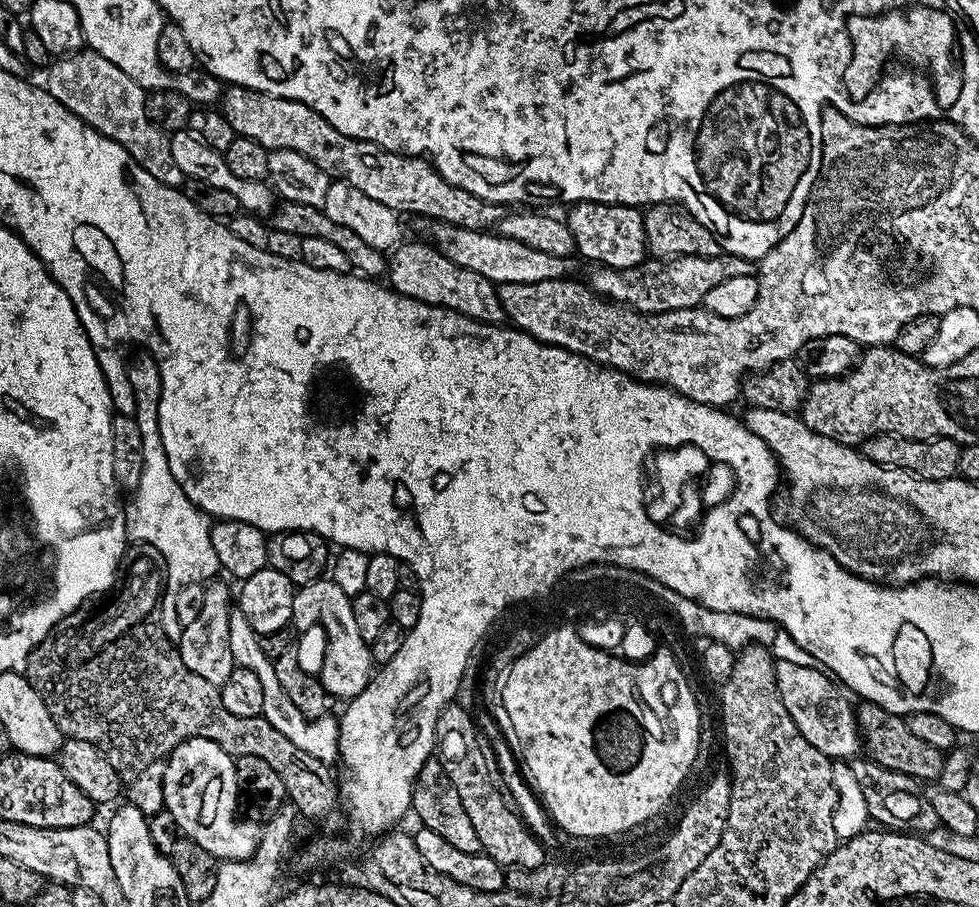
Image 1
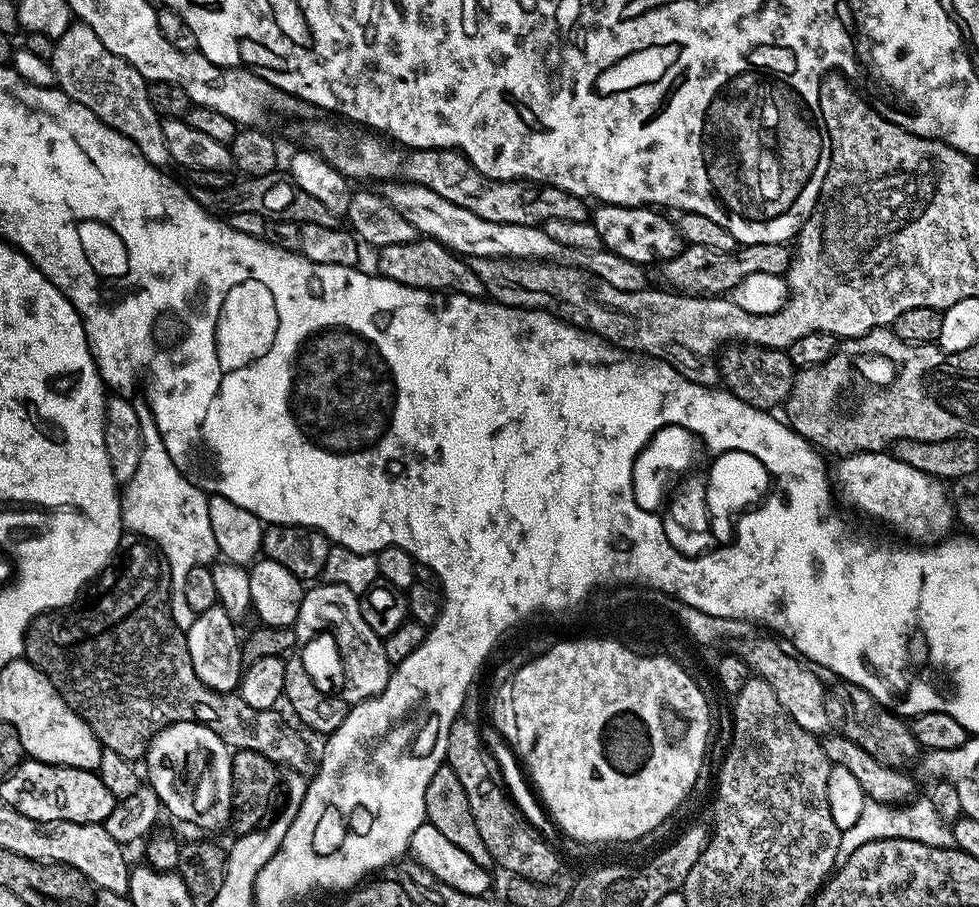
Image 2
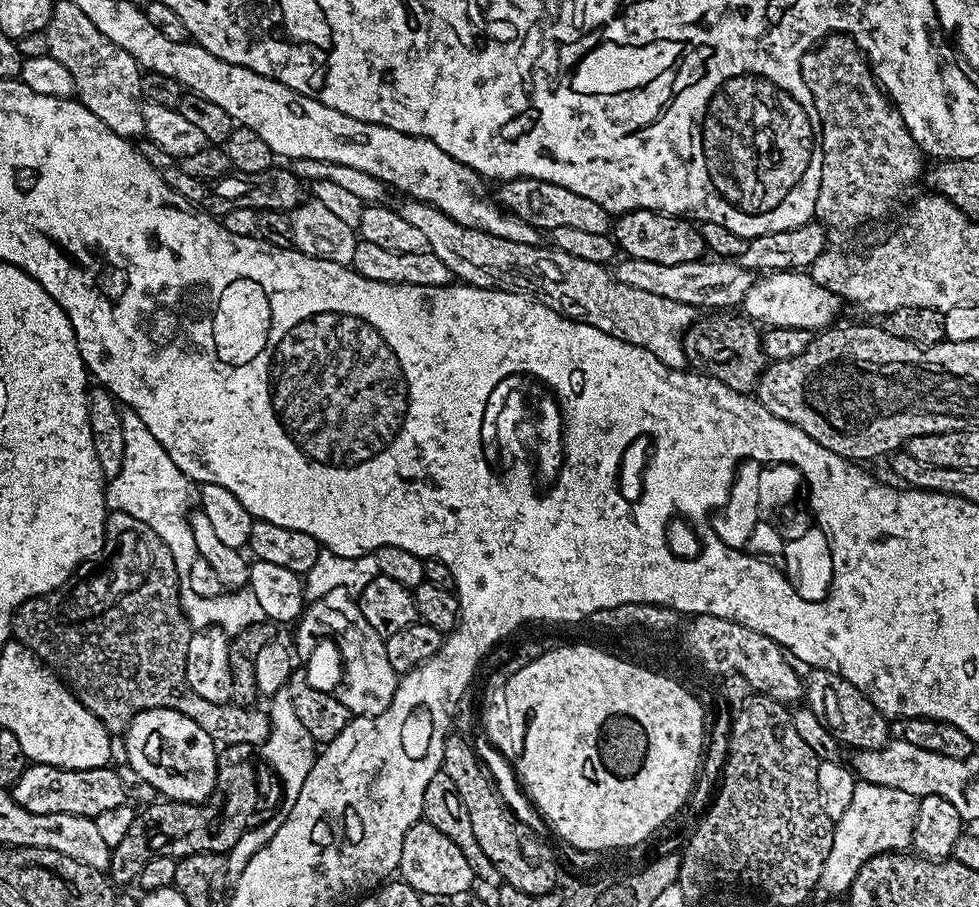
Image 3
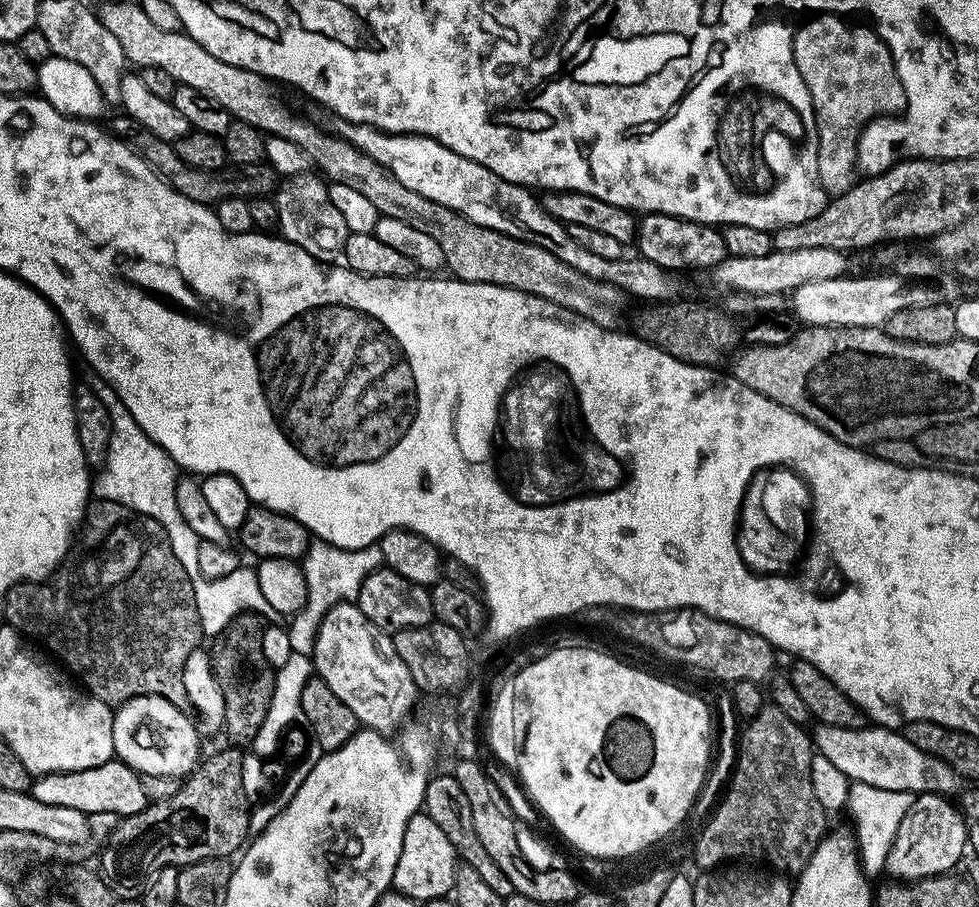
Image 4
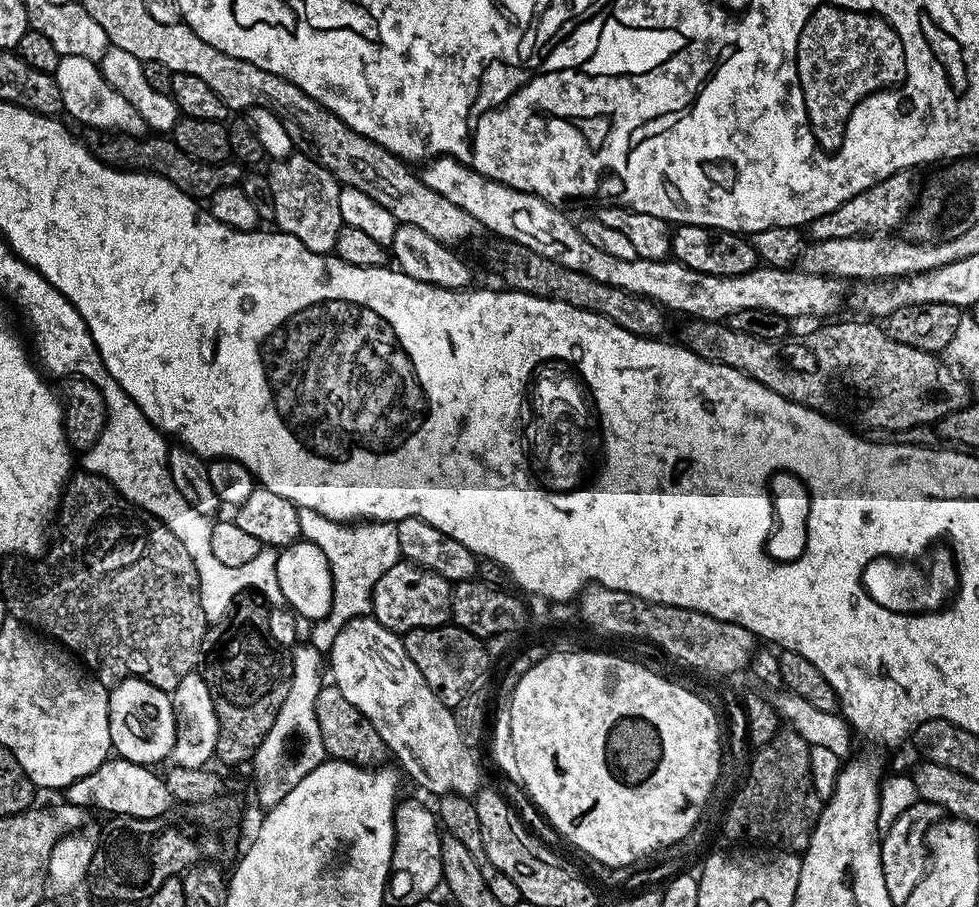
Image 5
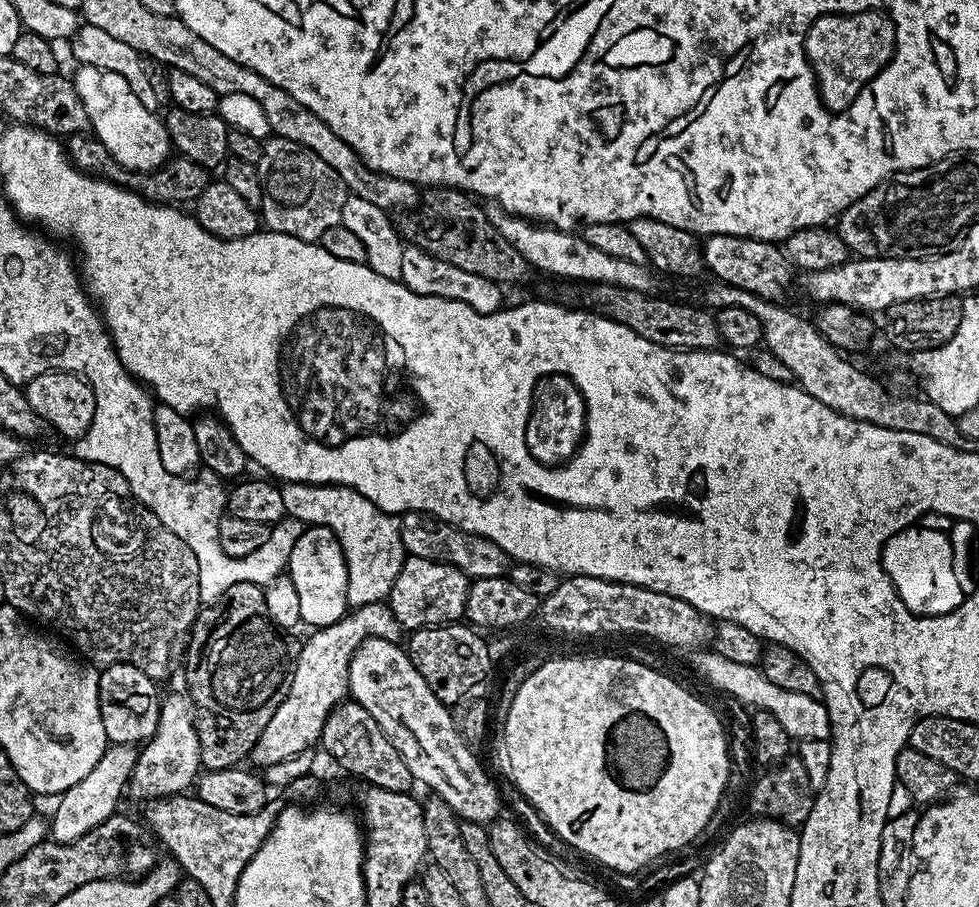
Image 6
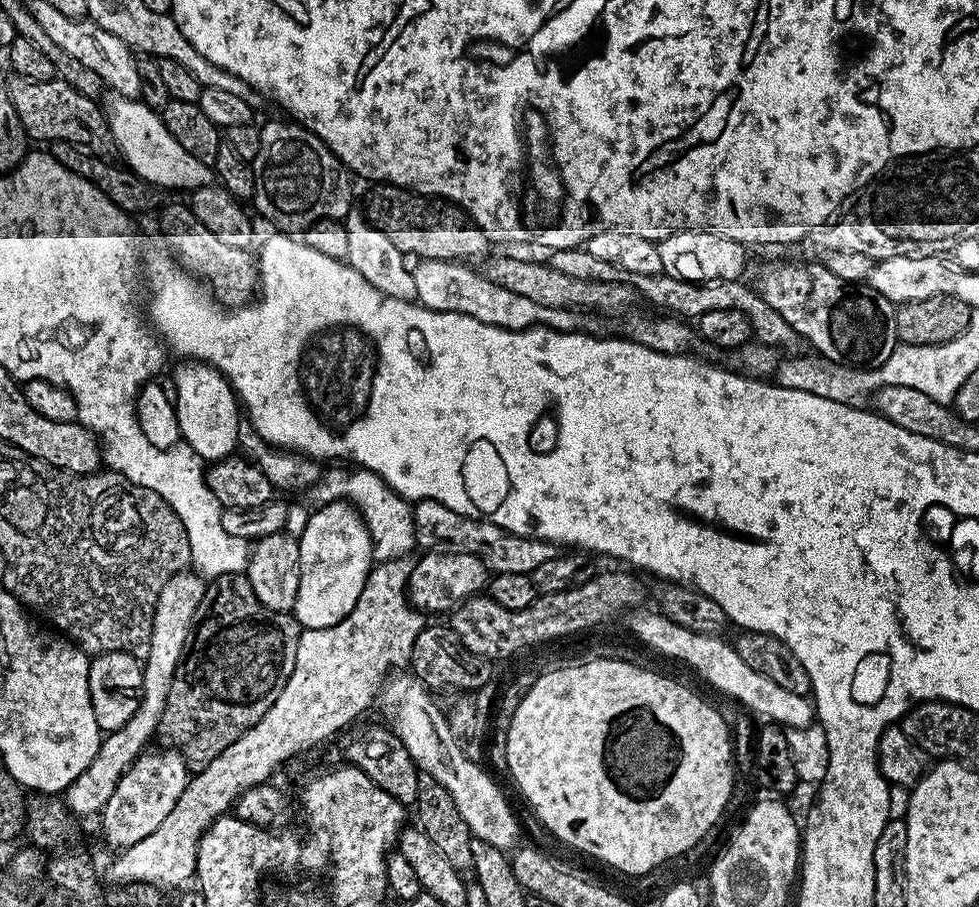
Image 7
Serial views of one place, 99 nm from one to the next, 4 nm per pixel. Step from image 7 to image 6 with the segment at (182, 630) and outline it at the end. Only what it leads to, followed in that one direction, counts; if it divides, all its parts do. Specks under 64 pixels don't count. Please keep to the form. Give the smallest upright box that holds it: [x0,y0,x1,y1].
[50,743,137,844]

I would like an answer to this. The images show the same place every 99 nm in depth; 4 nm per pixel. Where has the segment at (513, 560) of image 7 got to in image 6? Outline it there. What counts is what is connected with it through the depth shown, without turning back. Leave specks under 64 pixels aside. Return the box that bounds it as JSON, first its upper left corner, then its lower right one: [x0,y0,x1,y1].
[399,512,510,578]

